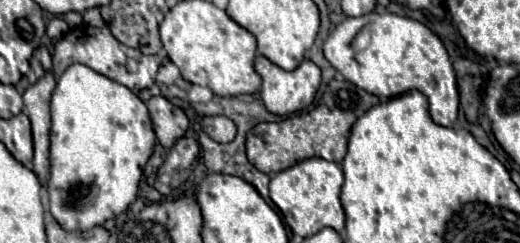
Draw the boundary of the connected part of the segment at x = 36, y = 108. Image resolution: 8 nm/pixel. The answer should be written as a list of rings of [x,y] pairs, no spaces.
[[[46,72],[36,84],[28,86],[22,94],[24,112],[32,122],[34,136],[34,172],[46,180],[50,168],[50,96],[56,86],[56,78],[52,72]]]

